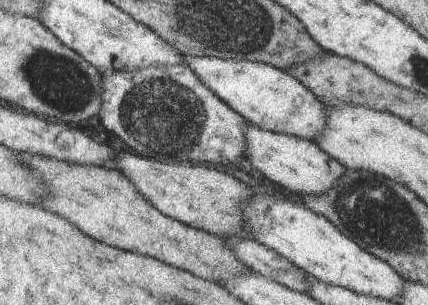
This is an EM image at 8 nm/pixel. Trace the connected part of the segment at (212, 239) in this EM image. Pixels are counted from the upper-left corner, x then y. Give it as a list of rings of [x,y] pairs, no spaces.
[[[24,152],[20,156],[30,170],[38,172],[46,182],[48,196],[42,200],[42,206],[66,220],[72,220],[72,224],[76,224],[82,232],[88,232],[88,236],[116,248],[156,258],[212,282],[227,282],[230,276],[252,273],[231,252],[222,237],[160,213],[118,169],[70,164]]]

